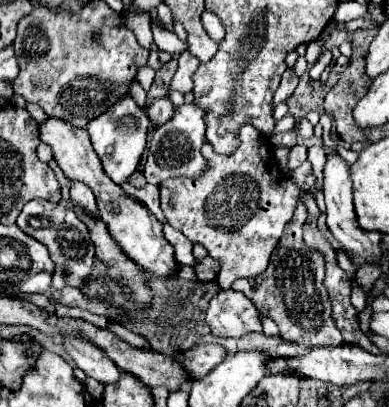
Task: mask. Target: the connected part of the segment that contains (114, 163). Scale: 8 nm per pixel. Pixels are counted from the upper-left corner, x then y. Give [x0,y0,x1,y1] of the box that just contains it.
[88,95,150,185]

